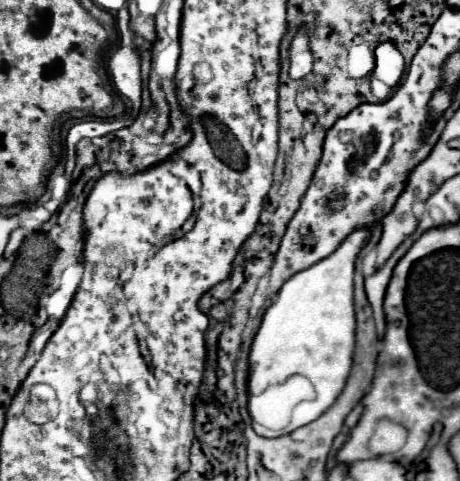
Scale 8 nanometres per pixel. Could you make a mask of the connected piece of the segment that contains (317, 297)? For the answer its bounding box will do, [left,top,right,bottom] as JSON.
[249,229,367,439]

